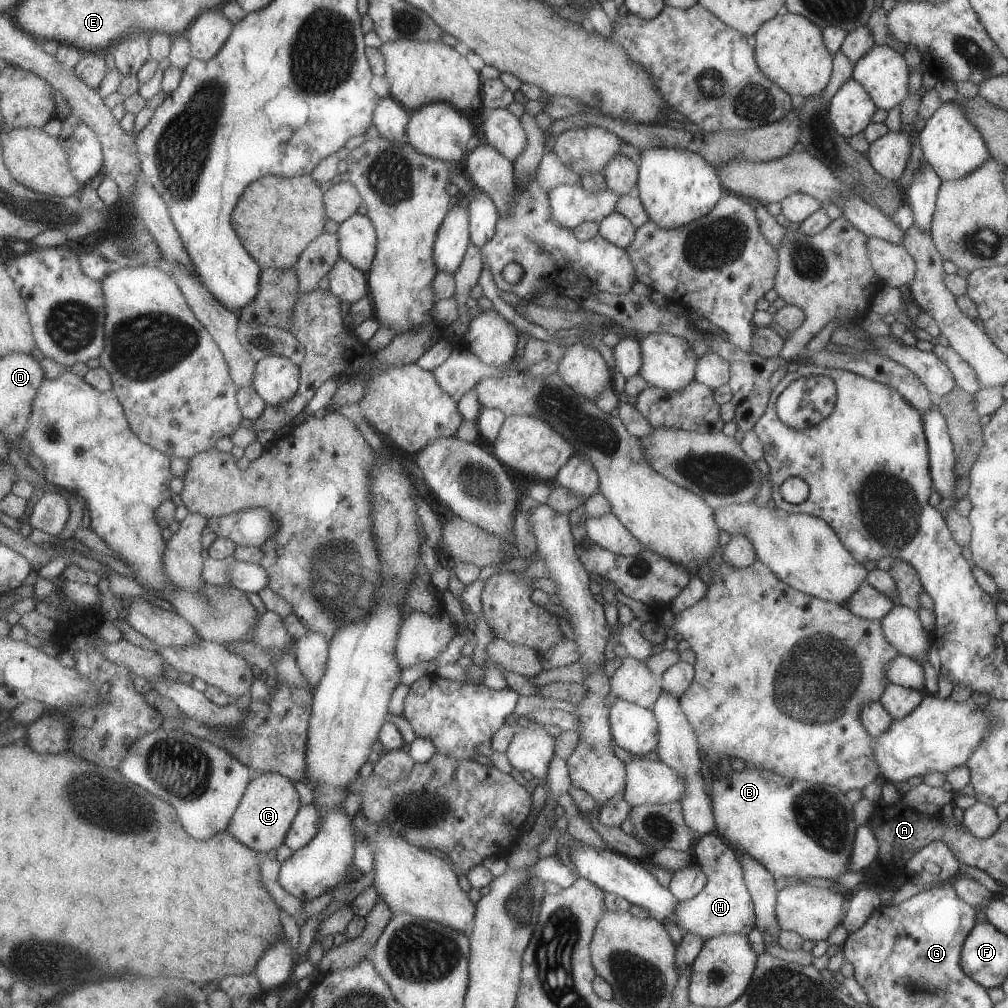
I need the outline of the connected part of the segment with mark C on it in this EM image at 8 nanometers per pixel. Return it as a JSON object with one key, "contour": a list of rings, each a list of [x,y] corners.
{"contour":[[[263,773],[251,781],[237,812],[233,815],[228,831],[257,852],[269,852],[286,844],[293,821],[300,813],[302,798],[296,783],[281,773]]]}

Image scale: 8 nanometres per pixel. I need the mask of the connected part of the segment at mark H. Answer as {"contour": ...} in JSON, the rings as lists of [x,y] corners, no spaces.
{"contour":[[[716,832],[701,836],[693,844],[693,860],[706,876],[703,890],[676,906],[676,922],[682,932],[689,931],[703,940],[720,934],[747,935],[755,928],[754,908],[745,886],[742,868],[733,848]]]}

